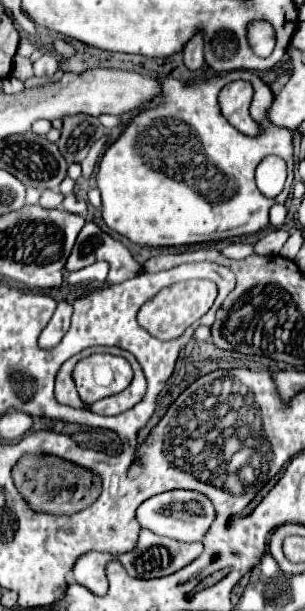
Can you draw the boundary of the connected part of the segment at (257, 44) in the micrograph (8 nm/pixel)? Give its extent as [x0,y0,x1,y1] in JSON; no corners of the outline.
[247,21,276,56]

